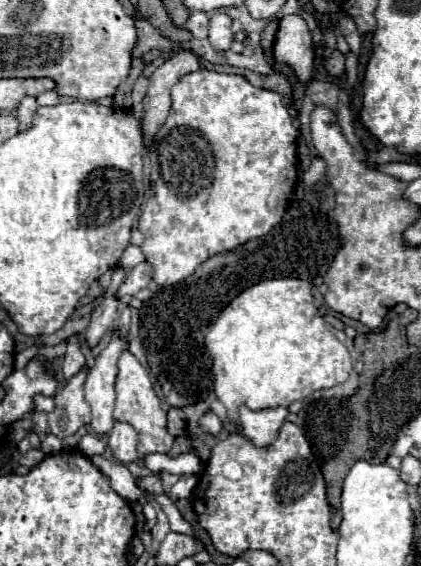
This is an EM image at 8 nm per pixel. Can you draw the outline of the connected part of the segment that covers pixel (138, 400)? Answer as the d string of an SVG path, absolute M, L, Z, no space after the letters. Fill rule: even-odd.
M123 350L121 358L119 358L119 374L117 374L117 382L115 382L115 392L117 392L117 402L115 402L113 418L117 422L127 422L135 428L135 432L139 436L137 466L143 468L145 456L153 453L167 454L175 442L175 436L171 436L167 432L167 412L161 408L161 402L153 390L147 370L139 364L139 360L129 350Z

